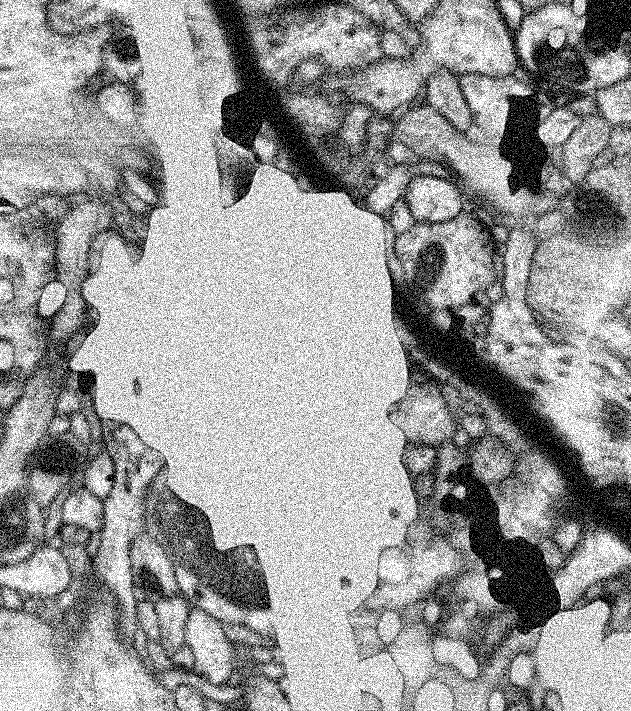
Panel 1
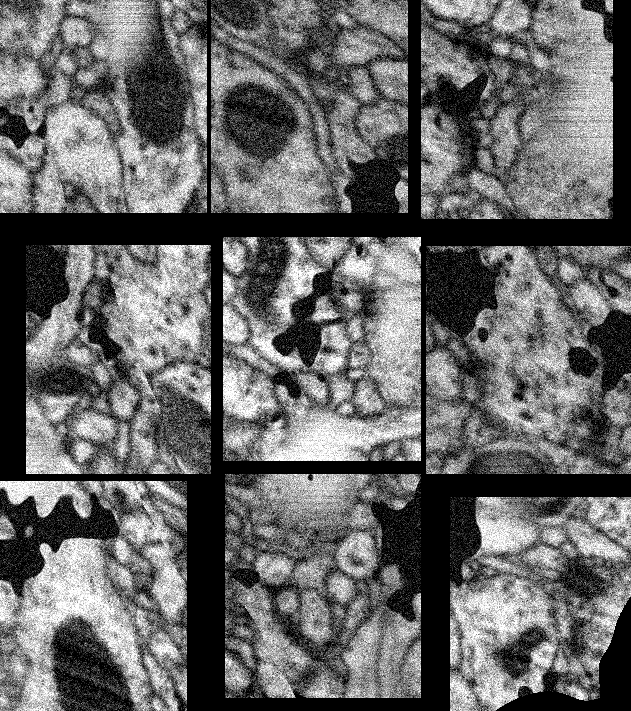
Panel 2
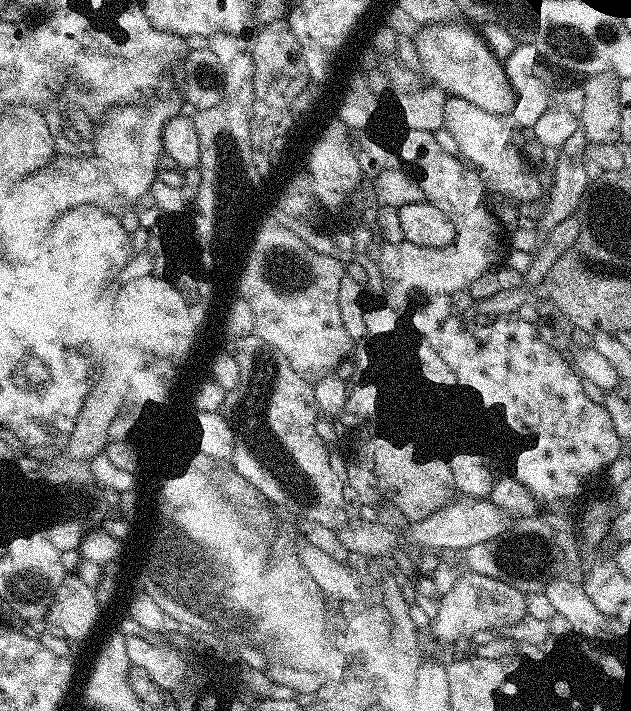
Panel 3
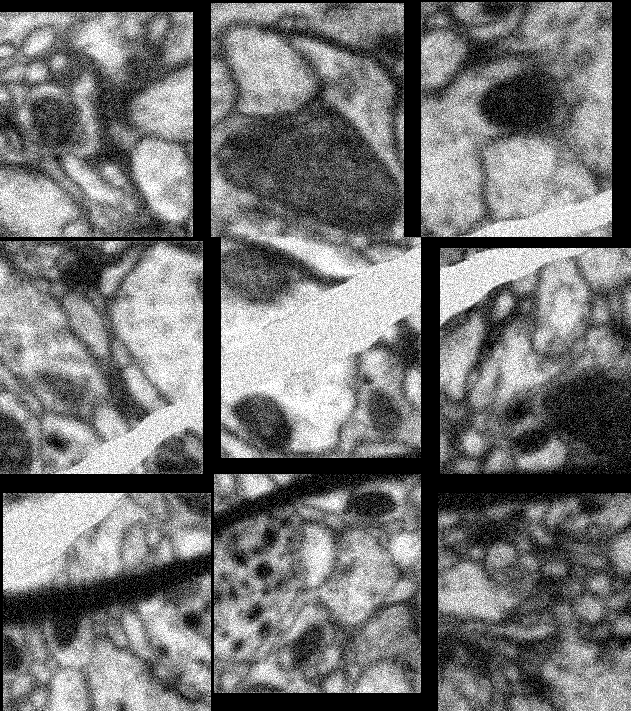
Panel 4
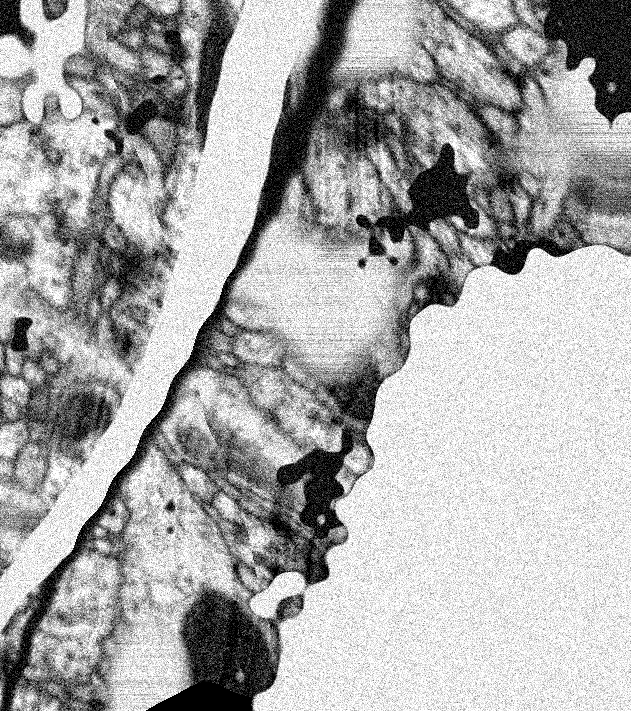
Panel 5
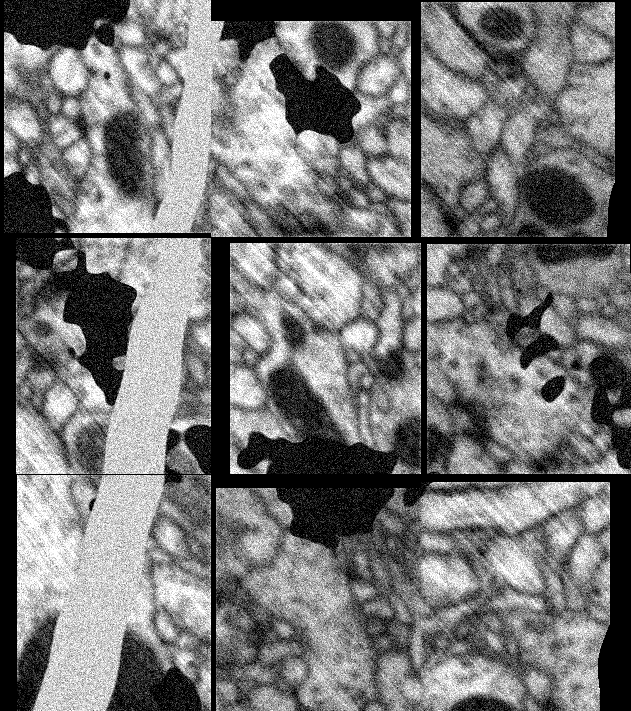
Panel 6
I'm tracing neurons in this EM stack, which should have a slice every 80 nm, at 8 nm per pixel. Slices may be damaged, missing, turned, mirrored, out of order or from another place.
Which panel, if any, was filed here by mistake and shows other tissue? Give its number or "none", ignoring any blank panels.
4

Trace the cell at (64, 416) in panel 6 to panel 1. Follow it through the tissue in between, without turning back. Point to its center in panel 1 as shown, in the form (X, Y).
(100, 477)

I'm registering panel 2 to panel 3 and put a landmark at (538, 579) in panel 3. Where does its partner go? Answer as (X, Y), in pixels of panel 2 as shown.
(544, 510)

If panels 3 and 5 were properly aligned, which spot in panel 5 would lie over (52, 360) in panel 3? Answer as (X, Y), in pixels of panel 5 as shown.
(30, 220)

